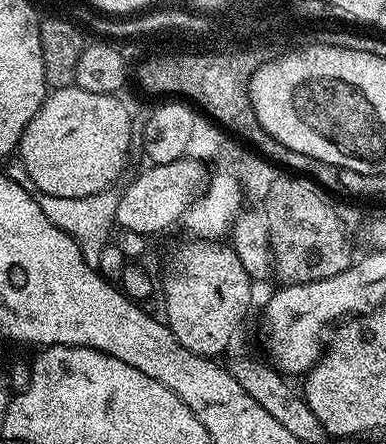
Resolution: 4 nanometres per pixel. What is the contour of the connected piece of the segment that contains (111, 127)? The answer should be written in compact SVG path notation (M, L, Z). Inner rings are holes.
M75 85L58 87L46 96L38 113L34 113L30 125L26 125L20 138L18 159L25 163L31 186L40 195L87 197L113 186L124 167L129 166L130 123L131 119L116 95L86 93L86 89Z

